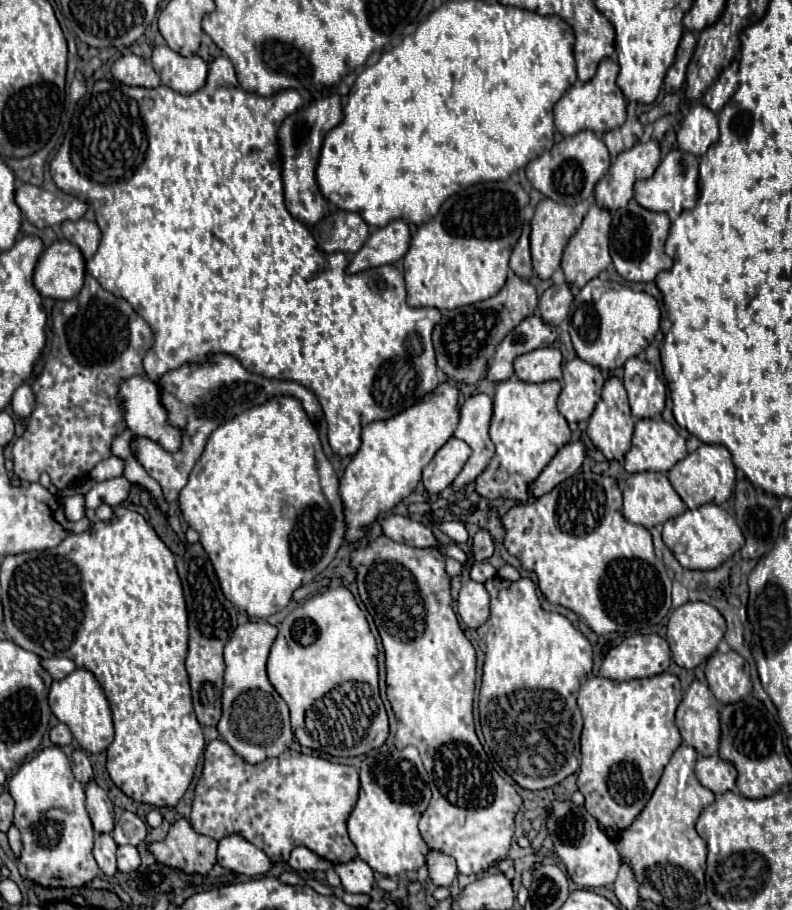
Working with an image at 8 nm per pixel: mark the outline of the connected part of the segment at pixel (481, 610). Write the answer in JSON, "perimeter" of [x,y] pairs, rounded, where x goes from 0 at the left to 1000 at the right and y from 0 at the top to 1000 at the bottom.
{"perimeter":[[[586,638],[578,654],[578,676],[591,691],[604,691],[619,678],[619,654],[604,638]]]}

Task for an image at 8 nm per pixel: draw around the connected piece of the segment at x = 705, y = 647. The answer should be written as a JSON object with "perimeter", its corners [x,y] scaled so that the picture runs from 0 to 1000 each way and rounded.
{"perimeter":[[[876,660],[876,663],[866,663],[856,669],[851,669],[841,691],[843,691],[841,702],[843,702],[843,709],[848,713],[848,722],[851,722],[854,731],[859,731],[864,735],[876,735],[894,720],[899,720],[904,715],[907,704],[914,700],[917,685],[914,685],[914,678],[909,676],[909,671],[904,667],[886,663],[886,660]]]}

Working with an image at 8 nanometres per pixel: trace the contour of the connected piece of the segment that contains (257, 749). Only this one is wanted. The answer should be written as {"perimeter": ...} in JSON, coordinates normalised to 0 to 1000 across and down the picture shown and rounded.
{"perimeter":[[[313,682],[298,689],[293,702],[283,711],[285,740],[280,788],[273,801],[278,810],[316,841],[331,838],[338,832],[351,832],[356,825],[366,821],[371,812],[371,805],[366,801],[364,775],[348,762],[348,757],[341,753],[336,744],[336,724],[348,698],[351,691],[338,682]]]}

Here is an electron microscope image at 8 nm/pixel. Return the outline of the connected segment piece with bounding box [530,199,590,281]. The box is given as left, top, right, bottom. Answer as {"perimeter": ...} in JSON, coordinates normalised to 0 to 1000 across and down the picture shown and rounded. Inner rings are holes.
{"perimeter":[[[684,219],[677,227],[674,241],[672,241],[669,256],[669,276],[674,301],[682,307],[694,307],[699,298],[707,296],[710,278],[717,267],[717,263],[725,258],[725,254],[734,248],[736,238],[745,226],[745,220],[732,221],[730,225],[720,227],[711,223],[702,223],[697,219]]]}

